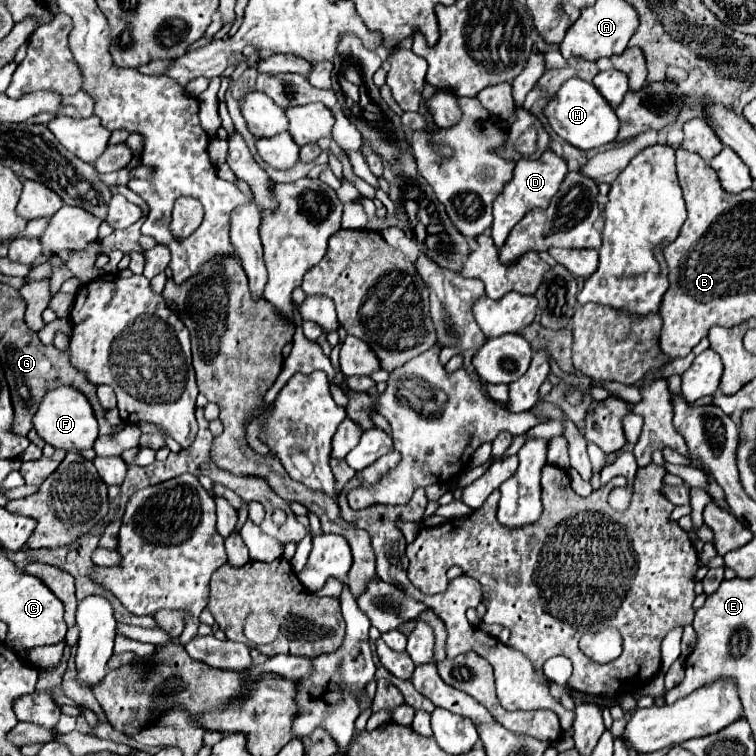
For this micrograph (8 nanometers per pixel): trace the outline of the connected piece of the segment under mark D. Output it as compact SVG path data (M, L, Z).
M546 151L540 159L522 159L514 167L514 177L506 185L506 189L494 201L494 223L492 223L492 239L496 247L502 247L512 231L512 227L530 211L530 209L546 209L550 199L556 195L562 179L566 177L566 161L562 161L554 151Z

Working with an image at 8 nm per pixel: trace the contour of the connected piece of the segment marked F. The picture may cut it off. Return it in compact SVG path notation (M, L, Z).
M68 385L50 389L44 395L32 423L38 435L54 449L64 449L64 451L90 449L98 437L98 423L96 423L96 417L88 399L78 389L72 389Z

